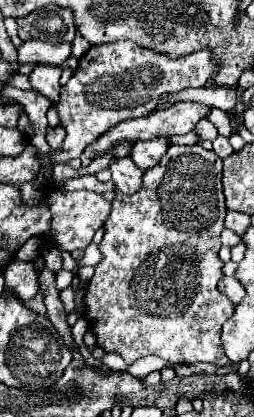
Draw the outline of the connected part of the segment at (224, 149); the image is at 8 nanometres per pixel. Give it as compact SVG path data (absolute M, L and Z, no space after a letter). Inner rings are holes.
M218 135L216 139L214 139L214 151L224 159L224 157L228 157L234 149L232 149L232 145L230 145L230 141L228 141L228 137L222 137L222 135Z

